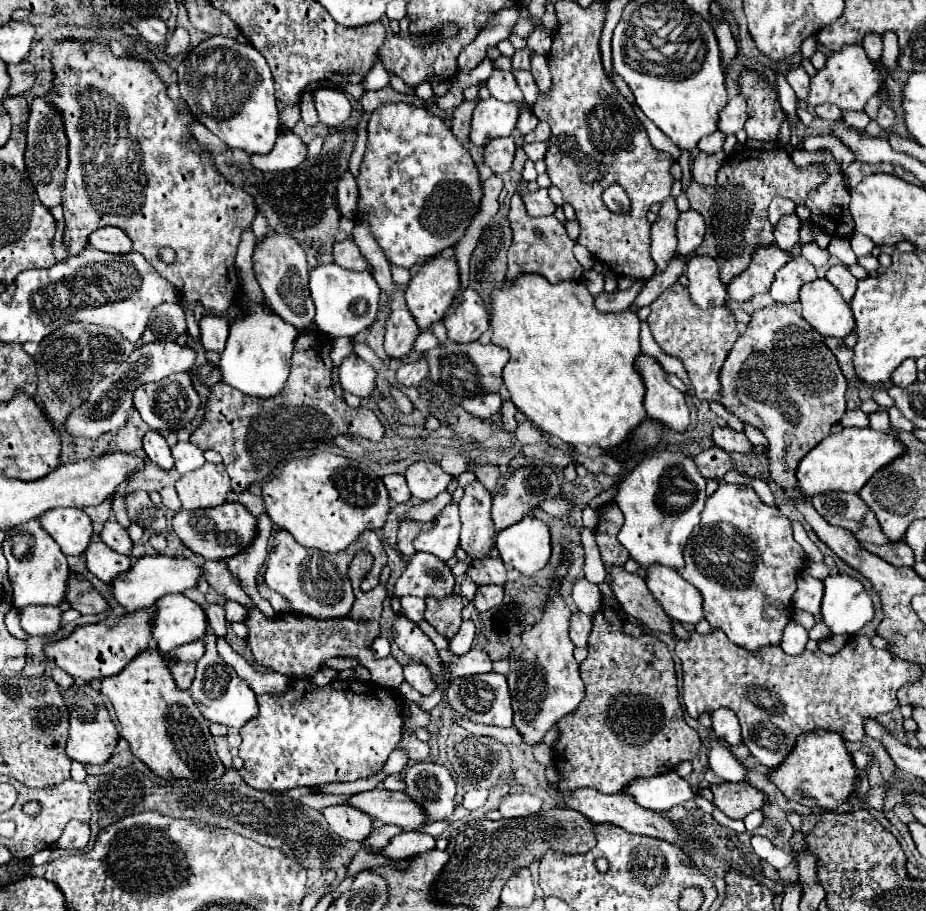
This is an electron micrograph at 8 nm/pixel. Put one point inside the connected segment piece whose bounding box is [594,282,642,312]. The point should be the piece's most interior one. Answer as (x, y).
(617, 301)

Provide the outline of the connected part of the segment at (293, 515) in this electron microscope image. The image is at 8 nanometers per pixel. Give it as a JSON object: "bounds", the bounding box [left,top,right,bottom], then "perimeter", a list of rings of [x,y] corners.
{"bounds":[262,452,390,552],"perimeter":[[[330,452],[302,456],[282,466],[278,476],[262,484],[262,500],[274,526],[288,530],[302,546],[322,552],[342,552],[364,530],[380,530],[390,510],[382,478],[368,464]]]}

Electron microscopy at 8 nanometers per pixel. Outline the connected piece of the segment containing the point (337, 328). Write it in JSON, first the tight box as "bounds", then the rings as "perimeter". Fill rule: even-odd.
{"bounds":[310,270,380,338],"perimeter":[[[368,270],[362,272],[310,272],[310,292],[316,304],[316,324],[320,332],[338,338],[348,336],[354,338],[358,332],[368,328],[376,320],[378,302],[380,302],[380,286]]]}

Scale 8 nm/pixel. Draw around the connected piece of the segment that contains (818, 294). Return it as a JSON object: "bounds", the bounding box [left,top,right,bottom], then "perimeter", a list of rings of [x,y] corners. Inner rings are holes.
{"bounds":[800,278,854,338],"perimeter":[[[826,278],[804,284],[800,290],[800,302],[802,316],[806,316],[810,326],[822,336],[846,338],[850,332],[854,332],[852,308]]]}

